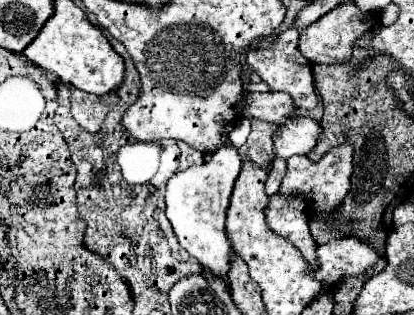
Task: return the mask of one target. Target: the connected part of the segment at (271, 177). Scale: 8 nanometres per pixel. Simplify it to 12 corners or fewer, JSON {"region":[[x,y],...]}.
{"region":[[274,159],[268,173],[265,192],[278,192],[286,170],[285,160]]}

